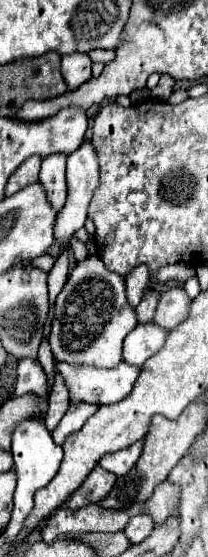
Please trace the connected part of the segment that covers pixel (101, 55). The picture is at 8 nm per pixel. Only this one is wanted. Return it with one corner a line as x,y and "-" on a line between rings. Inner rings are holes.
94,49
94,51
90,51
88,53
90,57
92,57
92,61
96,61
96,63
110,63
114,57
116,57
116,53
114,51
110,51
110,49

